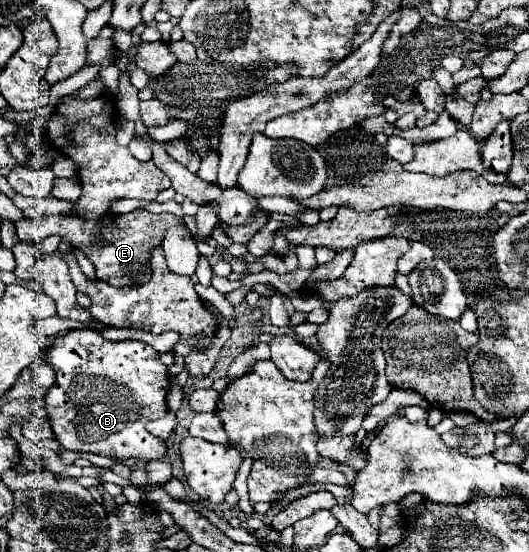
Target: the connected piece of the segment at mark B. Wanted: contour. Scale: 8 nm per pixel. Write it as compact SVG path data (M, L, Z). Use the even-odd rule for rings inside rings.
M73 329L67 335L55 339L47 351L47 361L55 369L57 381L49 389L47 417L51 421L57 441L69 451L87 451L113 459L123 457L143 457L143 459L169 459L167 443L151 435L145 425L167 417L167 391L169 391L169 373L167 365L157 359L157 351L139 341L107 341L93 329Z

